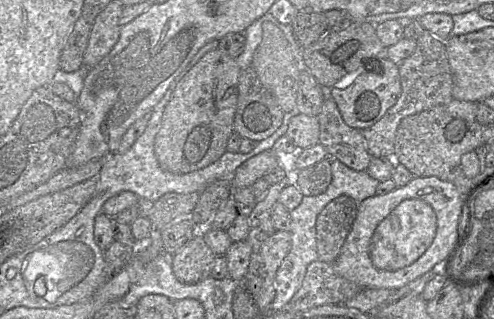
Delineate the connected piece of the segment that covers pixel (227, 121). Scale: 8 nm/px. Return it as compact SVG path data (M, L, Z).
M219 49L208 51L181 77L170 84L159 101L161 117L154 138L153 152L158 167L170 174L186 174L207 166L225 152L225 142L233 132L237 94L233 81L239 66Z

